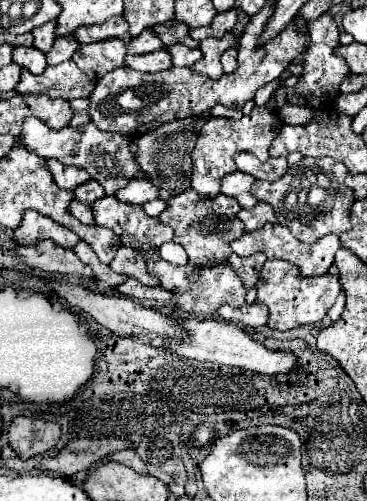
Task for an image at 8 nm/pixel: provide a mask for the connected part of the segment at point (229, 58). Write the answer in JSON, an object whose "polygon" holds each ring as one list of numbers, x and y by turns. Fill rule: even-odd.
{"polygon":[[227,49,221,57,221,63,225,73,233,73,237,69,237,49]]}

